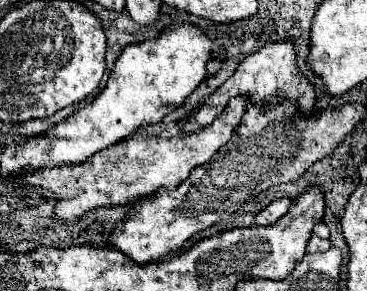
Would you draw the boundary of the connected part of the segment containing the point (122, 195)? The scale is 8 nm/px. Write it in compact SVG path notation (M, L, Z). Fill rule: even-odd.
M248 97L232 98L224 109L224 115L218 115L212 125L198 133L190 133L186 137L174 139L160 139L160 137L140 137L138 133L124 139L110 149L98 151L90 161L72 167L52 167L52 169L38 169L26 175L18 175L18 181L26 181L32 187L40 187L50 191L56 197L56 219L60 223L74 223L86 215L86 211L94 211L98 207L108 205L128 205L136 203L144 197L152 197L160 187L170 191L176 189L182 181L190 177L190 171L196 165L204 165L212 159L212 155L232 137L238 121L247 107Z

